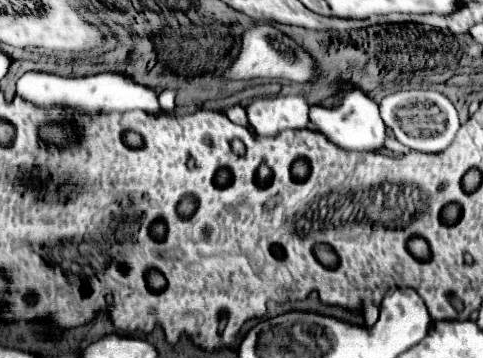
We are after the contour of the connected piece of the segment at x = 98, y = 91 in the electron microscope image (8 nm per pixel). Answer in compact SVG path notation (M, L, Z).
M26 71L18 81L16 89L20 97L32 103L64 103L68 107L80 107L80 111L122 111L122 109L146 109L146 113L160 113L158 95L150 87L138 85L120 73L98 73L90 77L60 77L52 73Z

